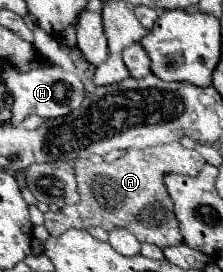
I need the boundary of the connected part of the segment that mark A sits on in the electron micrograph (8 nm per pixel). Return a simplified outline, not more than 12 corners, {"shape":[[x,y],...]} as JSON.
{"shape":[[181,142],[75,162],[81,200],[45,228],[125,228],[159,248],[181,234],[163,174],[205,166]]}

